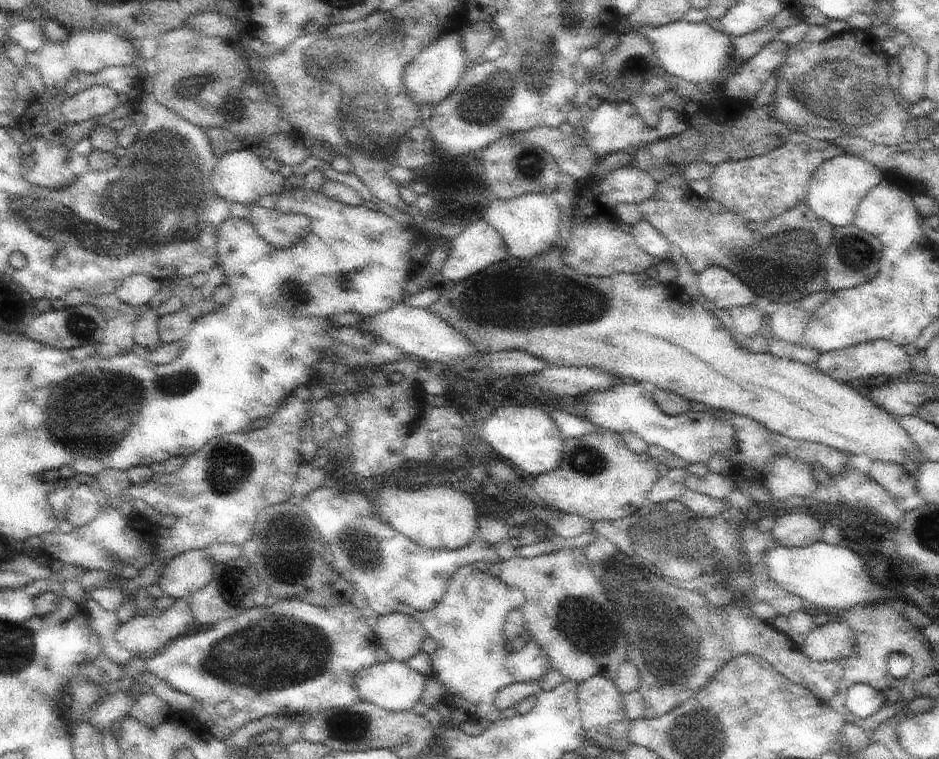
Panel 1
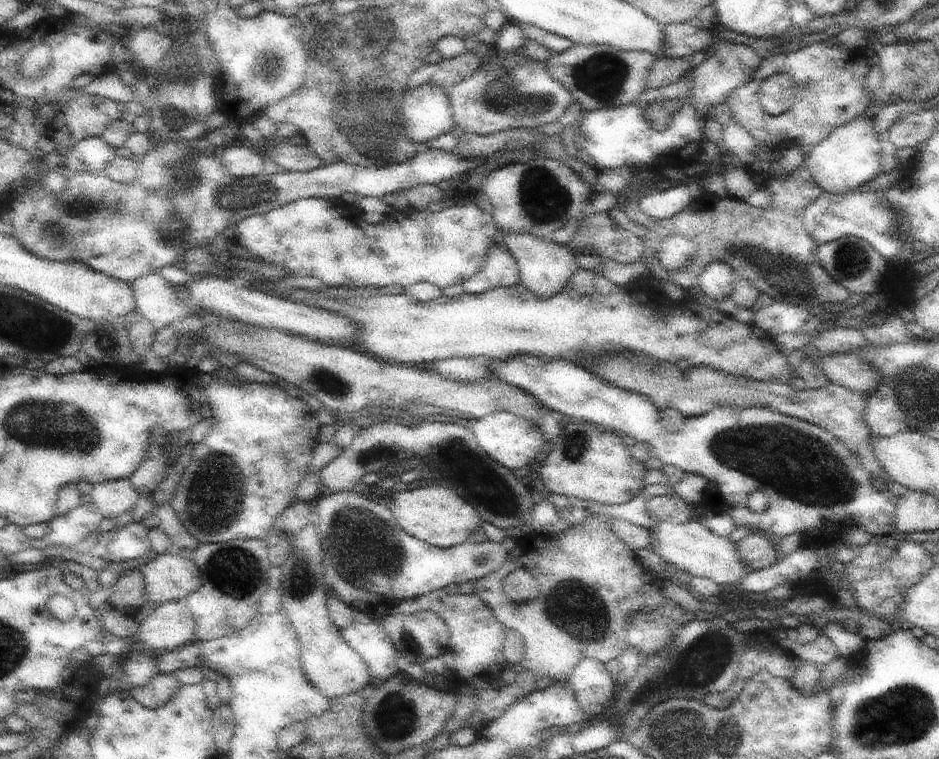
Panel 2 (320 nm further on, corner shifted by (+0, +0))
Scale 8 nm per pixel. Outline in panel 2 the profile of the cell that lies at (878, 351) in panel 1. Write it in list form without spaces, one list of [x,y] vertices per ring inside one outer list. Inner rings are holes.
[[[826,328],[815,333],[812,338],[808,335],[808,342],[824,354],[850,354],[868,346],[866,336],[856,328]]]

